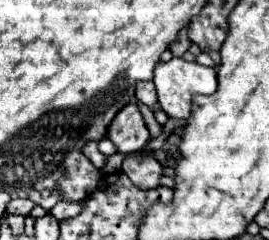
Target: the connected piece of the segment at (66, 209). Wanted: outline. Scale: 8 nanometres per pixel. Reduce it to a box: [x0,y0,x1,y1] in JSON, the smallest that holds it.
[49,202,81,222]

